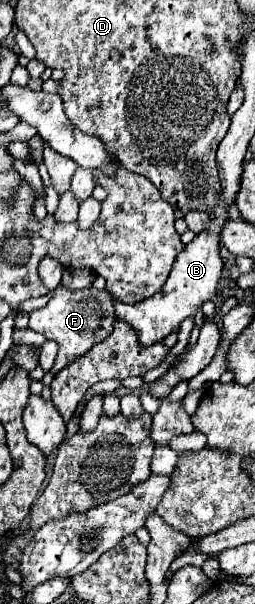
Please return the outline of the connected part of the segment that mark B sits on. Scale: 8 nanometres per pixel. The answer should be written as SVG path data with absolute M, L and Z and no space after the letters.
M220 206L212 212L210 226L204 232L200 232L178 254L174 268L172 268L162 292L138 302L138 304L124 304L124 302L114 300L116 316L124 318L128 324L132 324L136 328L140 344L148 346L148 344L154 344L154 342L166 338L172 330L176 330L180 326L180 322L184 318L194 316L200 310L202 302L216 298L218 282L222 276L222 260L220 260L220 252L218 252L218 234L220 234L220 228L224 222L226 222L226 208Z

